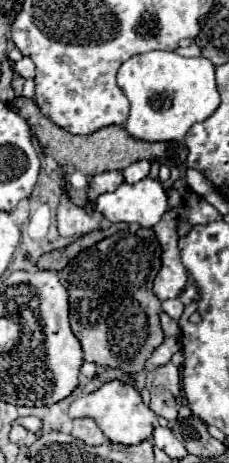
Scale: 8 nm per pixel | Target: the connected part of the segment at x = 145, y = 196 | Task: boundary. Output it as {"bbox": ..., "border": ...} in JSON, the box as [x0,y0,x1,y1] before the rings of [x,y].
{"bbox":[84,177,168,227],"border":[[[144,177],[138,183],[132,183],[132,185],[130,183],[122,183],[116,191],[102,193],[100,197],[94,199],[94,203],[86,201],[84,209],[86,211],[98,211],[98,213],[104,215],[104,219],[108,219],[112,223],[124,221],[124,223],[140,223],[142,227],[152,227],[168,211],[168,197],[166,197],[166,191],[164,191],[160,181]]]}

